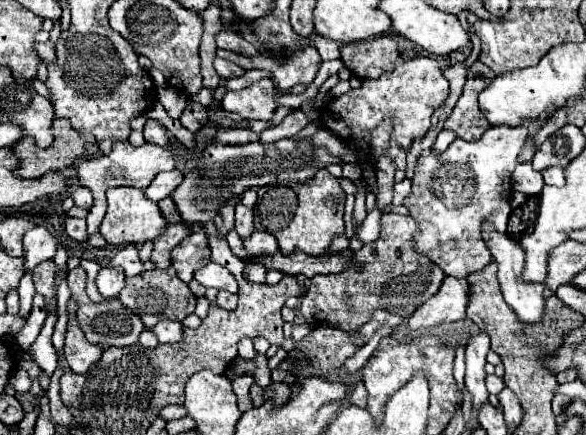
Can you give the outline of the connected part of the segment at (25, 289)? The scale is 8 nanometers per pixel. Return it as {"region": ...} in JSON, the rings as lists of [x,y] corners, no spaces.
{"region":[[[28,271],[22,281],[20,281],[20,287],[18,287],[18,293],[20,293],[20,311],[18,311],[18,317],[26,319],[30,315],[30,309],[32,309],[32,299],[36,295],[34,291],[34,281],[32,281],[32,273]]]}

